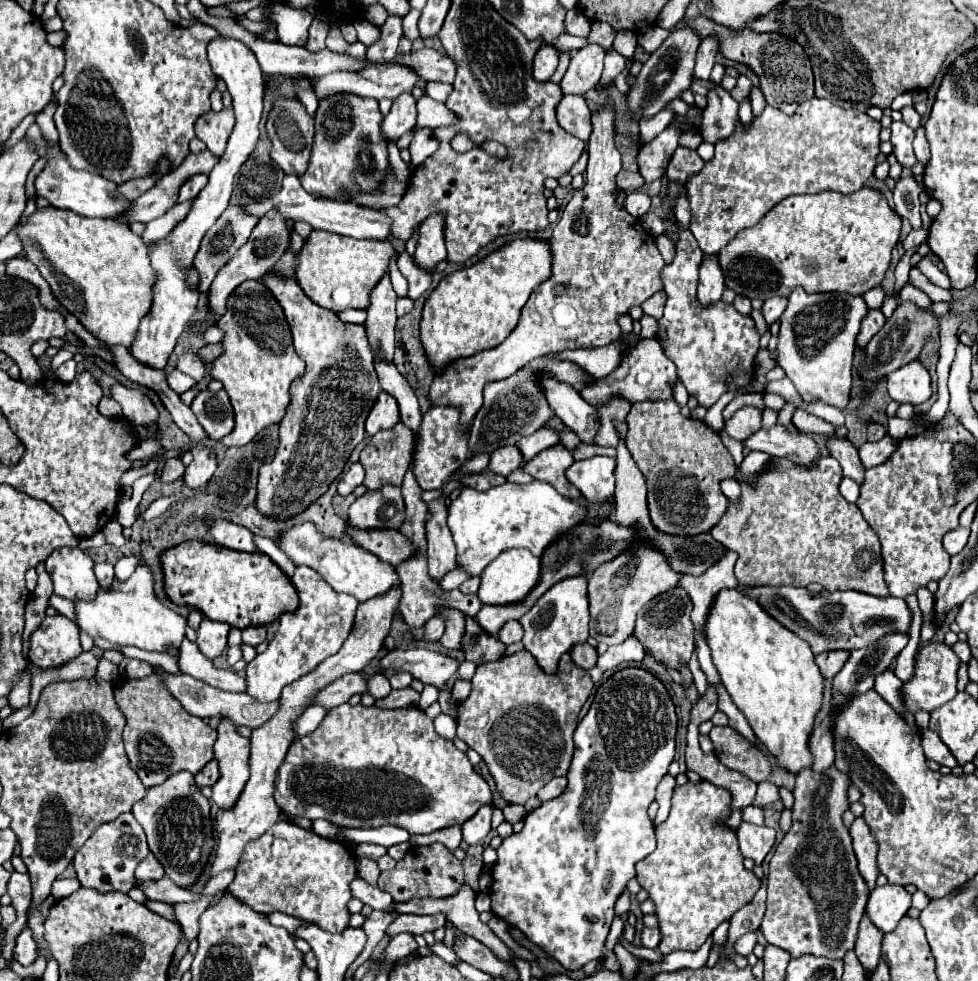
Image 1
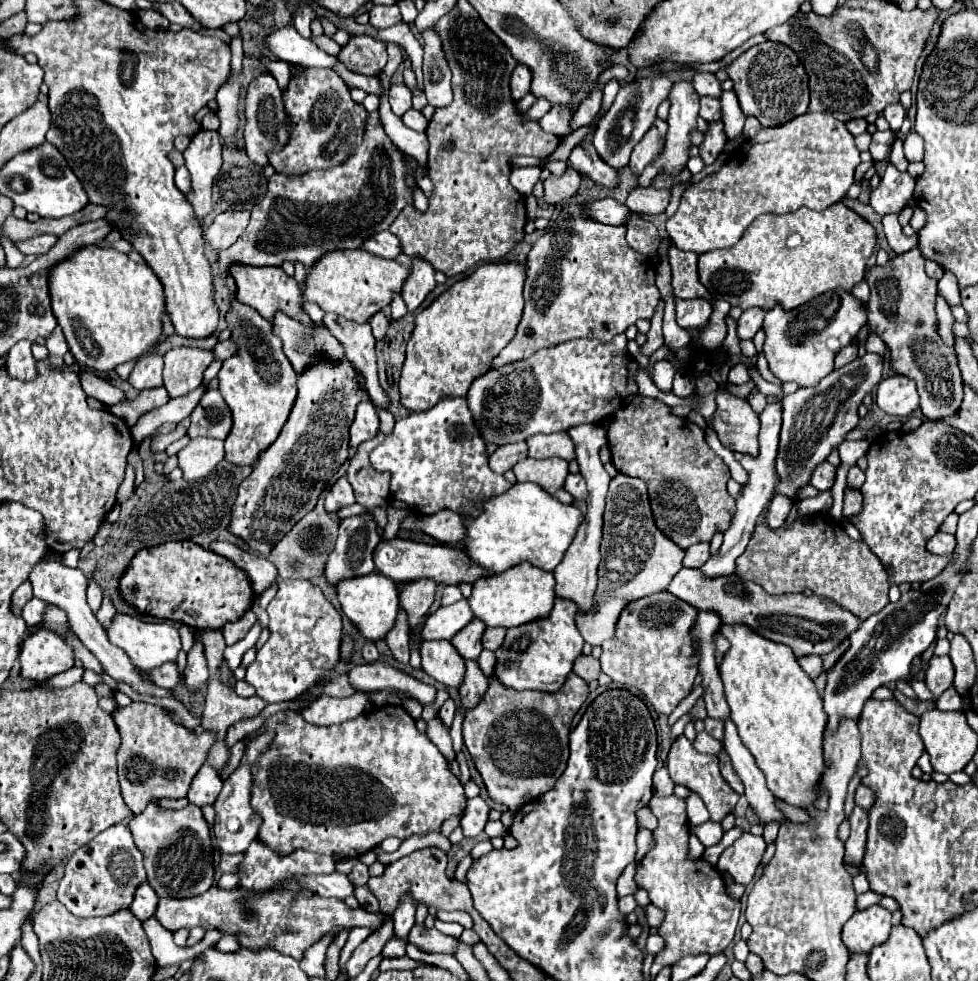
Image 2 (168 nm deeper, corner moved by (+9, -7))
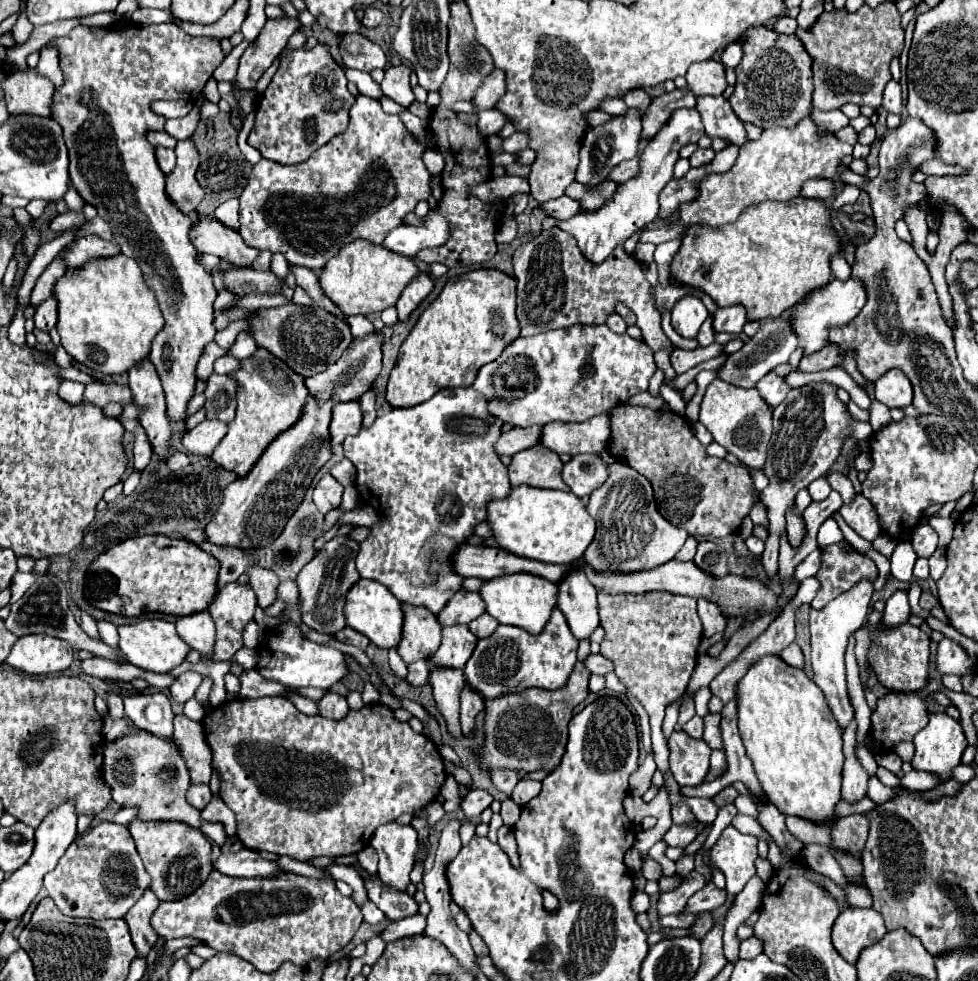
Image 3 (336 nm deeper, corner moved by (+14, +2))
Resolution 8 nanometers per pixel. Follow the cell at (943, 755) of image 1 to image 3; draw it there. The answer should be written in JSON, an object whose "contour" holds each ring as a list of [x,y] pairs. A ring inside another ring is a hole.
{"contour":[[[900,741],[900,743],[894,747],[894,753],[896,753],[902,761],[912,761],[914,743],[912,743],[912,741]]]}

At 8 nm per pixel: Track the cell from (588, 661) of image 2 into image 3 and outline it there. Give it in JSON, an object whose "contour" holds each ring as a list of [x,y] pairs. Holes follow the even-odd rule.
{"contour":[[[590,655],[590,657],[584,661],[584,665],[590,669],[590,673],[596,673],[596,675],[606,675],[606,673],[614,671],[612,661],[608,661],[608,659],[602,657],[602,655]]]}

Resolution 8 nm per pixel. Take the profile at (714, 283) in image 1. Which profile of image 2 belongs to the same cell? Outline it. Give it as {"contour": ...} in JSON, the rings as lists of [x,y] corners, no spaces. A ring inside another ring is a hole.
{"contour":[[[693,298],[693,300],[681,300],[675,302],[677,308],[677,324],[681,328],[699,328],[709,320],[711,304],[705,298]]]}

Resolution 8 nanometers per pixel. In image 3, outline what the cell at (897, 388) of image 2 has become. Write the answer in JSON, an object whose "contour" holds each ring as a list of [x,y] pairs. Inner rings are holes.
{"contour":[[[890,369],[886,375],[882,375],[874,383],[874,391],[876,399],[890,409],[904,409],[912,405],[912,383],[908,383],[908,377],[900,369]]]}

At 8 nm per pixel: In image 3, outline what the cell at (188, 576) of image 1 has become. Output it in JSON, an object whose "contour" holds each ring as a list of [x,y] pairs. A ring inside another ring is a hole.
{"contour":[[[146,535],[146,537],[130,537],[104,553],[100,553],[86,571],[86,601],[102,609],[106,613],[122,615],[122,617],[138,617],[142,613],[166,613],[166,615],[192,615],[196,611],[206,609],[216,595],[216,579],[218,579],[218,561],[180,537],[166,535]]]}

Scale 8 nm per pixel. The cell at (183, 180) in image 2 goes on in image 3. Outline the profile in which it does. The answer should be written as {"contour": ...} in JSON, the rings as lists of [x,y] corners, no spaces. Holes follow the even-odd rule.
{"contour":[[[154,147],[156,151],[156,161],[162,173],[170,173],[176,167],[176,155],[174,149],[166,149],[166,147]]]}

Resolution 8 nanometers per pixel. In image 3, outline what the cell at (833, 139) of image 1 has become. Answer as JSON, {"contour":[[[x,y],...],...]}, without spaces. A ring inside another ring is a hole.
{"contour":[[[810,117],[802,119],[796,127],[784,129],[764,129],[758,141],[748,141],[740,147],[736,165],[724,175],[708,175],[700,183],[698,199],[684,203],[680,207],[680,219],[662,227],[662,229],[642,229],[638,243],[660,245],[670,239],[682,239],[684,231],[694,225],[712,225],[720,227],[724,223],[736,221],[736,217],[750,205],[762,201],[790,201],[798,197],[798,191],[808,179],[832,179],[838,175],[838,165],[844,155],[852,155],[852,145],[842,143],[836,135],[818,135],[816,125]]]}

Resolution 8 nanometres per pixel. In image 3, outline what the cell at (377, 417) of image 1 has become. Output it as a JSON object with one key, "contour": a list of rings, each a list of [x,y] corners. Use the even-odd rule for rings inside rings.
{"contour":[[[358,401],[336,403],[332,409],[332,423],[330,423],[330,443],[340,445],[346,437],[356,435],[362,427],[362,415]]]}

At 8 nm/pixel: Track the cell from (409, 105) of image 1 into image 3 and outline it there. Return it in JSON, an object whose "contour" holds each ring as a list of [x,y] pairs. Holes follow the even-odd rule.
{"contour":[[[404,63],[398,65],[398,67],[388,65],[386,77],[380,83],[380,87],[382,87],[386,97],[390,97],[392,101],[396,101],[398,105],[408,109],[414,103],[414,93],[410,89],[408,81],[410,81],[410,67],[408,65],[404,65]]]}

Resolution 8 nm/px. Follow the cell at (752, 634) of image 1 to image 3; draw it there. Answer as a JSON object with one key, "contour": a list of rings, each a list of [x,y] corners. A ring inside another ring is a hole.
{"contour":[[[766,655],[758,663],[754,663],[748,673],[740,679],[736,689],[738,699],[738,727],[740,737],[746,747],[746,755],[752,759],[760,785],[768,799],[772,799],[778,811],[784,815],[796,815],[818,825],[828,825],[836,821],[836,805],[840,797],[842,783],[842,729],[836,723],[822,691],[818,685],[806,677],[802,669],[794,669],[786,665],[776,655]]]}

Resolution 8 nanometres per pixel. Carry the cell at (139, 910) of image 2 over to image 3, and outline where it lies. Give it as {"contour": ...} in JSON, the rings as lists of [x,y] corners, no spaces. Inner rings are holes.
{"contour":[[[146,889],[142,899],[124,917],[130,927],[132,943],[136,947],[136,957],[146,957],[150,953],[150,949],[154,947],[154,943],[158,941],[158,935],[150,925],[150,917],[154,915],[158,905],[160,905],[160,901],[156,899],[156,895],[152,895],[152,891]]]}

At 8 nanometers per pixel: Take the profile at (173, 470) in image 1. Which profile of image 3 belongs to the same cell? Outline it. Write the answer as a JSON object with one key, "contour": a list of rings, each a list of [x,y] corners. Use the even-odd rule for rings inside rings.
{"contour":[[[176,452],[166,461],[171,471],[182,471],[190,463],[190,457],[183,452]]]}

